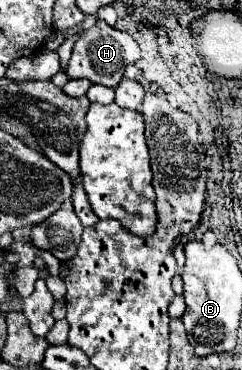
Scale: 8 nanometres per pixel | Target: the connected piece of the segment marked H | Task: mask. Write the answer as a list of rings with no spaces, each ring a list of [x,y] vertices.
[[[97,19],[95,25],[91,29],[83,31],[79,35],[79,39],[75,41],[73,55],[67,65],[67,75],[69,75],[69,79],[89,79],[91,83],[99,83],[105,87],[117,87],[125,73],[125,67],[129,63],[135,63],[139,57],[141,57],[139,45],[129,33],[117,31],[117,29],[109,27],[103,19]]]

